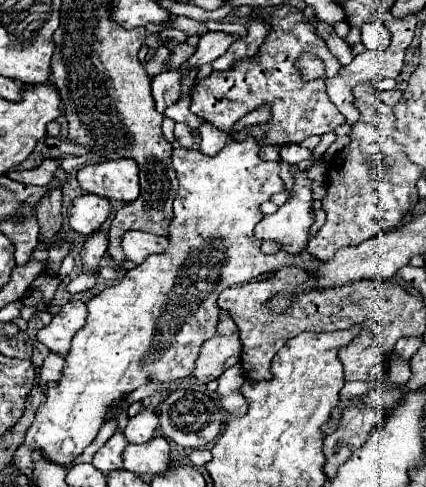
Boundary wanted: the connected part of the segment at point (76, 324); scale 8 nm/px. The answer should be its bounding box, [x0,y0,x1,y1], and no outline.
[38,302,86,356]

